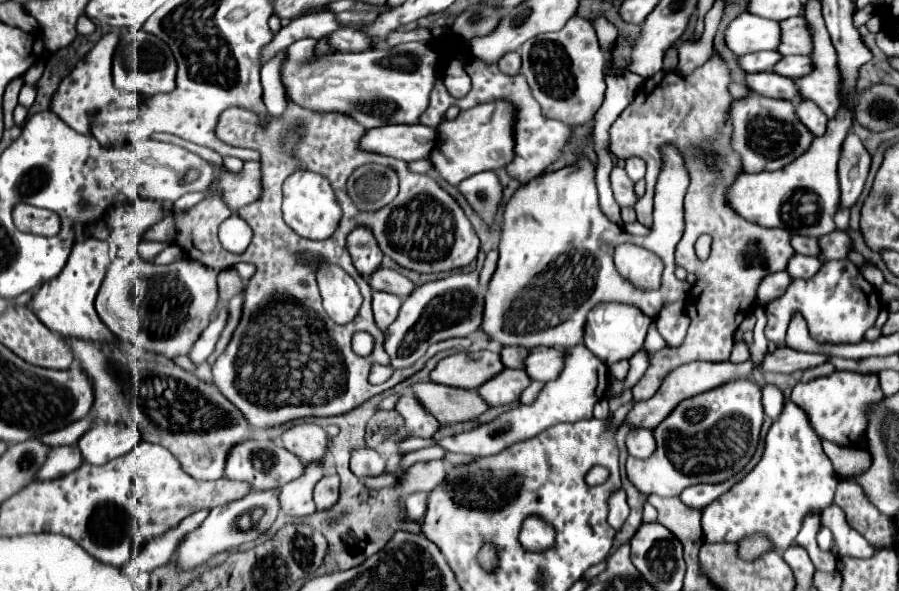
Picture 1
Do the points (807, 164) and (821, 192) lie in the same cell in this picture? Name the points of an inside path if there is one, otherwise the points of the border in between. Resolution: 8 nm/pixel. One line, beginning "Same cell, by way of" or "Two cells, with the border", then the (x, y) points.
Same cell, by way of (815, 178)

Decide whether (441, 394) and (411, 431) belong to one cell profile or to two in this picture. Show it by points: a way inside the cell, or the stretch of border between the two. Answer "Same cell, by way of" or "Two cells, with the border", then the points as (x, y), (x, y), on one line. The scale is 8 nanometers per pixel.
Two cells, with the border (410, 391), (416, 394), (421, 406), (424, 406), (425, 410), (430, 411), (436, 417), (438, 427)

